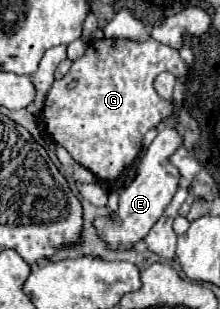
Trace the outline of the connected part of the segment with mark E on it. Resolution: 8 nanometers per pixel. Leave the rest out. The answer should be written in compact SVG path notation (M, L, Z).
M160 123L156 139L146 147L146 151L140 157L136 179L120 193L120 207L112 215L118 217L120 221L96 219L96 229L112 249L128 249L134 247L134 243L142 241L146 233L152 229L152 225L160 219L168 203L172 201L180 183L180 171L170 163L170 155L176 153L178 147L182 147L182 141L184 139L176 129L168 129L164 123Z

